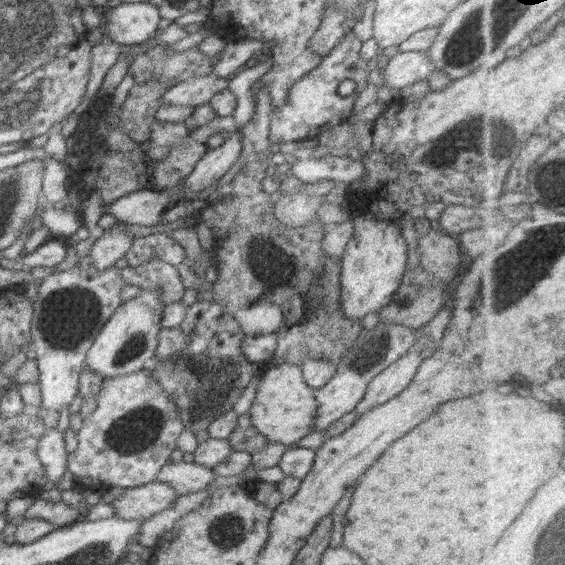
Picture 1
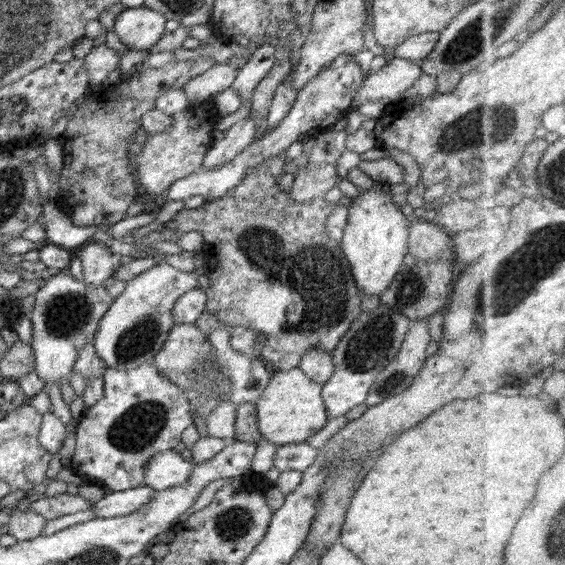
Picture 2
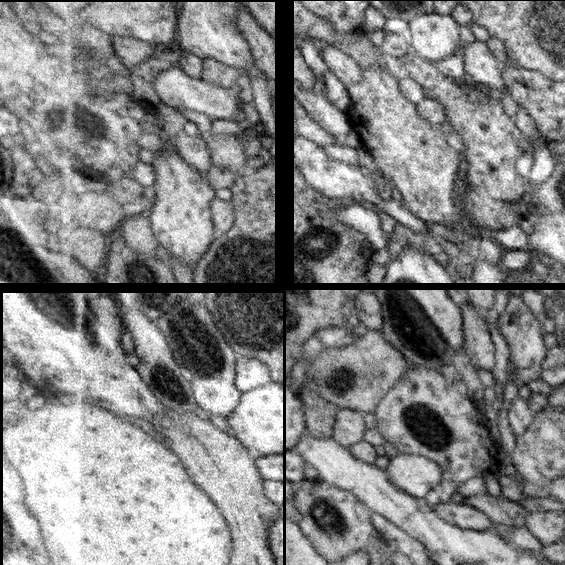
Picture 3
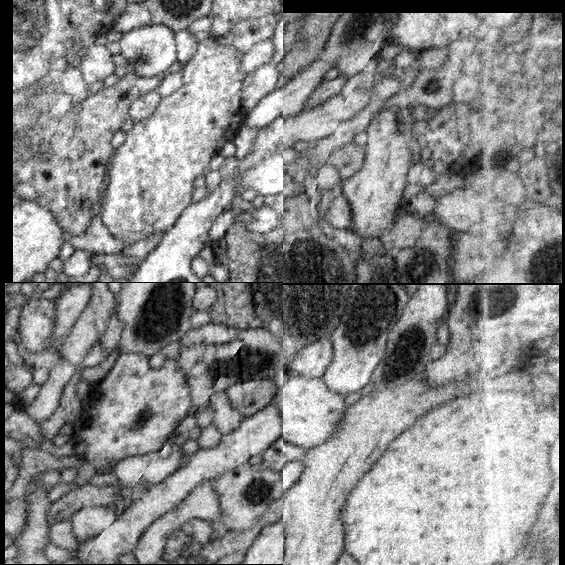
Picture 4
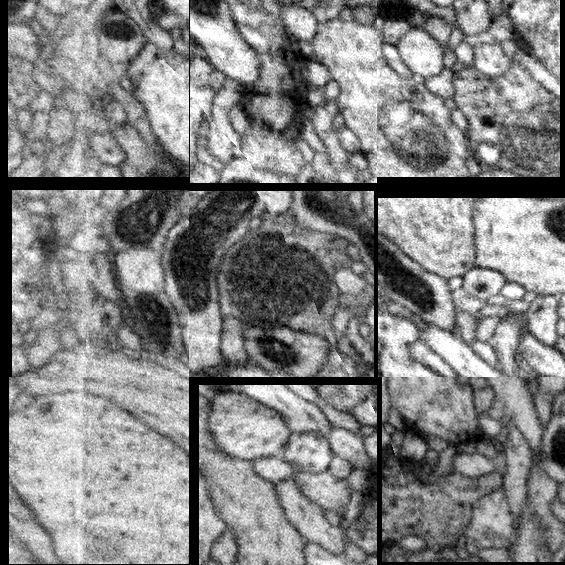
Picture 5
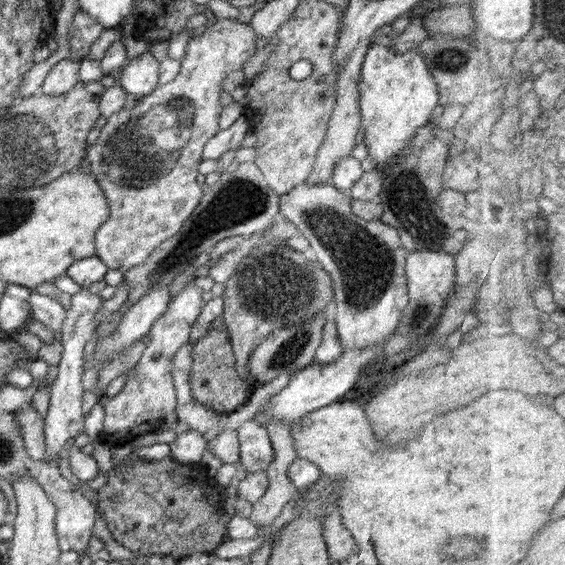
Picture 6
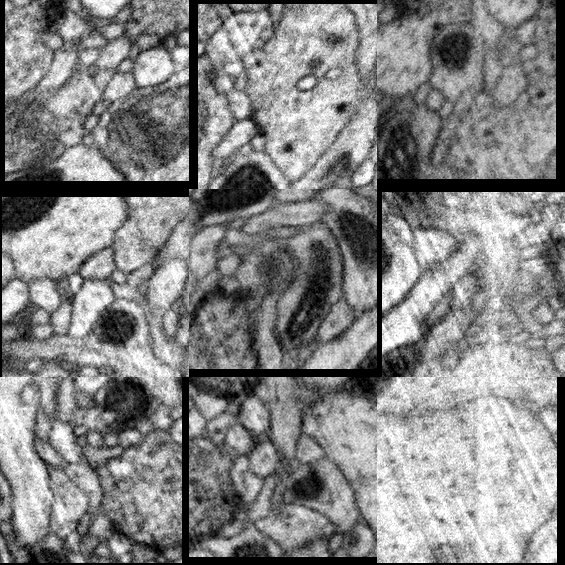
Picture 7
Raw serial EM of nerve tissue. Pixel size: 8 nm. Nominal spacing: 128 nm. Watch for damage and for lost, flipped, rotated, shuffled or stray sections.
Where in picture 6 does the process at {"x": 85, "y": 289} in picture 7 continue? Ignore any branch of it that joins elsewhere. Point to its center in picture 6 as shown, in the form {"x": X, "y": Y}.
{"x": 64, "y": 421}

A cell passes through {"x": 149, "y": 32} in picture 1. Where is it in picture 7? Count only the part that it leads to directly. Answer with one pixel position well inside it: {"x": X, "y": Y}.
{"x": 154, "y": 66}

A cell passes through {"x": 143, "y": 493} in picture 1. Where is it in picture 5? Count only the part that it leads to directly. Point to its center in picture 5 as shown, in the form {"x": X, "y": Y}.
{"x": 491, "y": 526}

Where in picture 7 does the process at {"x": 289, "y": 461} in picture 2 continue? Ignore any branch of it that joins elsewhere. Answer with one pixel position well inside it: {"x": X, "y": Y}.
{"x": 254, "y": 414}

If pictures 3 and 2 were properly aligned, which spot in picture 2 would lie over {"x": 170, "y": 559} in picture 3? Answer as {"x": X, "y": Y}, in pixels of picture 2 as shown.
{"x": 397, "y": 549}

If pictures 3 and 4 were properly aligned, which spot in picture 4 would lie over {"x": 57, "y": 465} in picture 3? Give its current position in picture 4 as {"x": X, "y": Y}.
{"x": 507, "y": 451}

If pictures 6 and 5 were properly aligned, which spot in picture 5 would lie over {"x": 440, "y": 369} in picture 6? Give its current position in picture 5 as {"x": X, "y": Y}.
{"x": 128, "y": 356}

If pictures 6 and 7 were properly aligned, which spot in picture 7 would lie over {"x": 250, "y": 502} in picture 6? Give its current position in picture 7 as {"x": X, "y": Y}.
{"x": 255, "y": 485}

